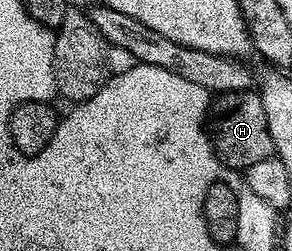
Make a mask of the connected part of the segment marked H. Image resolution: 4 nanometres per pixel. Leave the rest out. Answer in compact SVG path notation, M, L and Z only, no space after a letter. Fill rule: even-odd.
M257 91L217 93L208 116L213 121L208 128L212 147L227 169L247 170L255 166L256 162L275 155L272 134L268 134L268 118L264 118L264 102ZM214 120L218 121L214 124Z

